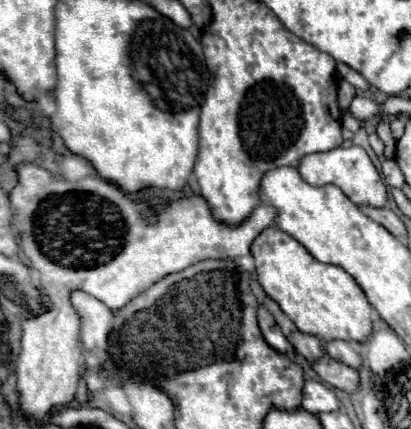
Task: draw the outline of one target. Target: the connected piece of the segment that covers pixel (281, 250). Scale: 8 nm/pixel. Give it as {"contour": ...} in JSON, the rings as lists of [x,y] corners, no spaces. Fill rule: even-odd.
{"contour":[[[270,226],[254,240],[254,260],[258,282],[264,292],[278,302],[296,328],[324,342],[346,340],[366,342],[372,334],[372,306],[358,282],[340,266],[322,264],[290,234]]]}

